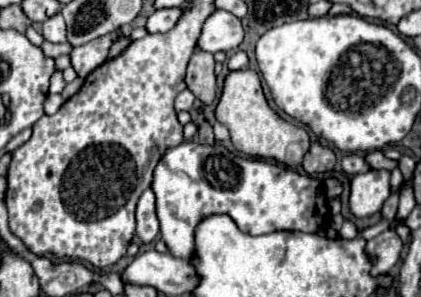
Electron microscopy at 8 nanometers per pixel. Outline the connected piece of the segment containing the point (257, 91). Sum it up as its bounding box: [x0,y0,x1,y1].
[216,70,310,168]

